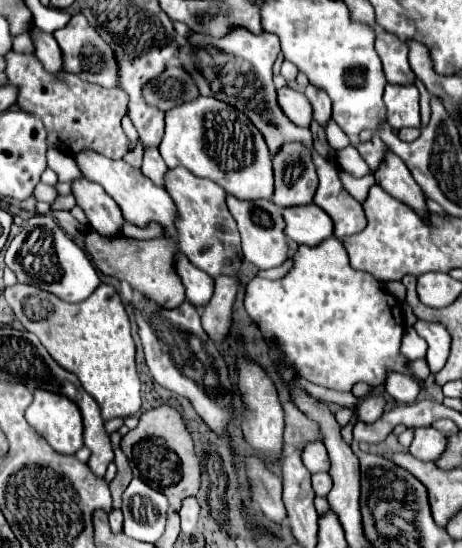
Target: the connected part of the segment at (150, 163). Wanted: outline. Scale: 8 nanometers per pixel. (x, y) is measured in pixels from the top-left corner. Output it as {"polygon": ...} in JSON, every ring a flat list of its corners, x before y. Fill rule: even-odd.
{"polygon":[[145,148,145,158,143,158,141,170,157,186,163,186,163,176,167,172,167,164,161,160,161,154,159,154,157,148]]}

